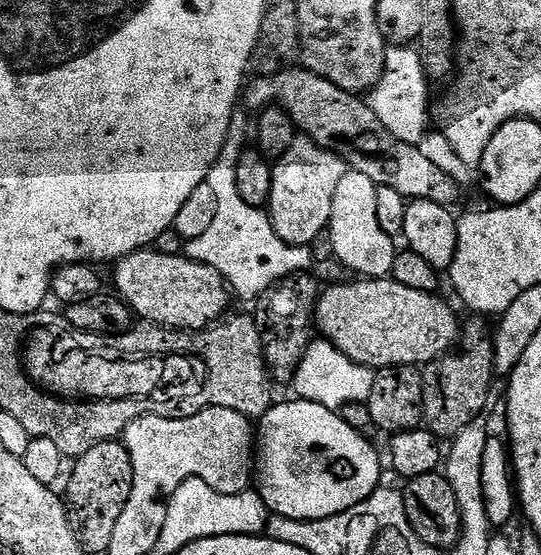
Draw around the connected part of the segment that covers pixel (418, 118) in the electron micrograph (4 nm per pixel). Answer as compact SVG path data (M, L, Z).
M389 46L386 53L387 59L384 62L383 77L379 79L378 85L372 89L368 102L374 109L375 115L382 121L382 125L385 125L386 129L394 134L394 137L397 137L400 141L406 141L407 144L418 145L428 131L428 119L430 123L430 107L428 111L428 86L430 86L430 81L424 68L424 61L419 50L411 46Z

